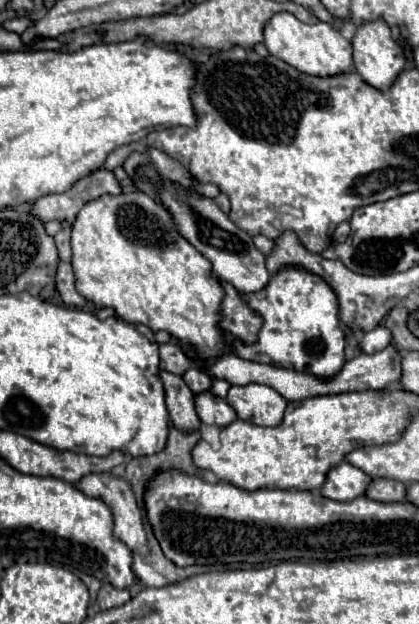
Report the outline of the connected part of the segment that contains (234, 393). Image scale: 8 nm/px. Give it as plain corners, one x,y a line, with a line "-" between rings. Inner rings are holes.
247,384
247,386
231,386
227,392
227,404
237,412
239,420
257,424
257,426
279,426
285,414
287,400
269,386
263,384

